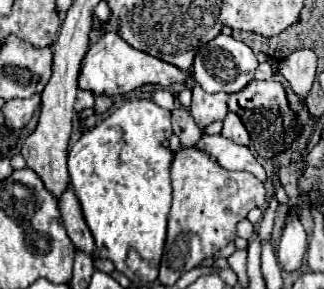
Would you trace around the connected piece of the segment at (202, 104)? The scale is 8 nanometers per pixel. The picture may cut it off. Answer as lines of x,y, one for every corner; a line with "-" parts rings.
199,85
193,87
191,115
199,127
207,127
213,121
223,121
227,115
227,93
205,93

